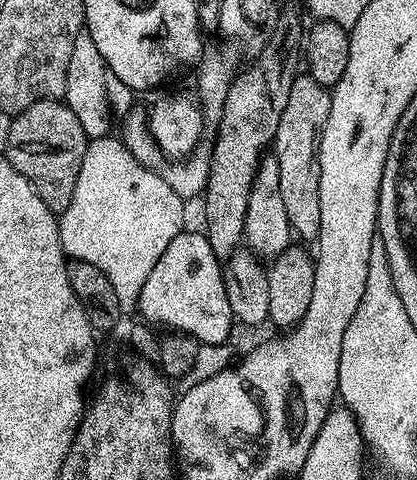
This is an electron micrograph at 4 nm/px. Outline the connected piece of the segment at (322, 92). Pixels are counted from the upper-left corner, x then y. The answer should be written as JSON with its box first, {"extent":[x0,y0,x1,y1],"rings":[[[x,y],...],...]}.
{"extent":[272,73,331,239],"rings":[[[295,73],[288,93],[288,104],[281,113],[272,143],[272,157],[280,164],[280,196],[288,212],[290,229],[302,238],[317,239],[320,232],[320,164],[318,142],[328,120],[331,91],[316,84],[309,73]]]}

